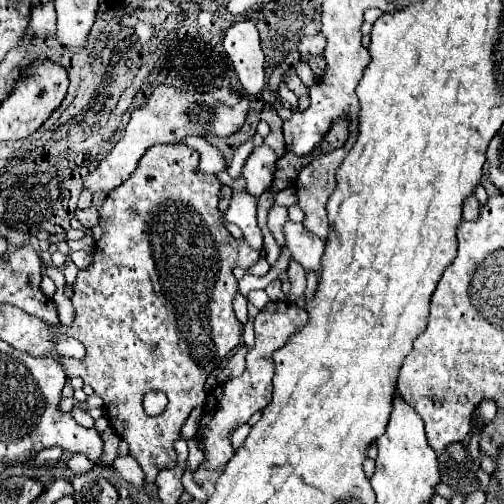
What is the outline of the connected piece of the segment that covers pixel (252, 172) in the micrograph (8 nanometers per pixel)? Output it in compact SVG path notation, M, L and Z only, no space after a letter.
M266 144L252 150L252 154L248 156L244 170L242 170L248 194L260 196L262 192L266 192L272 186L274 172L276 172L276 168L274 168L276 160L278 160L276 152Z

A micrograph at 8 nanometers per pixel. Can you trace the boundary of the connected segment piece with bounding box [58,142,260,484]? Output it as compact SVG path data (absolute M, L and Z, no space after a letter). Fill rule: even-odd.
M182 142L180 144L156 144L156 146L152 146L152 148L146 150L146 154L138 162L138 168L132 172L132 176L126 182L122 182L116 190L112 190L108 194L106 202L98 210L100 212L100 224L104 226L104 236L96 242L94 262L92 262L90 268L80 270L78 276L76 276L76 282L74 282L74 296L72 296L72 304L74 304L74 310L76 310L74 324L70 328L66 328L66 326L60 326L58 328L62 334L72 336L78 342L82 342L84 348L86 348L86 358L84 360L60 358L60 362L64 364L64 370L66 370L68 378L80 376L84 380L84 384L88 384L104 400L104 408L106 408L106 416L110 420L110 426L114 428L114 432L124 442L128 442L128 448L130 448L128 454L140 464L140 468L146 474L146 482L148 484L156 484L156 476L160 474L160 470L174 468L176 466L176 458L178 456L176 456L176 450L174 450L174 442L178 440L180 428L184 426L184 422L186 422L188 414L192 412L192 408L204 404L204 400L206 400L204 382L208 378L208 368L210 368L210 372L214 368L218 368L220 362L222 362L222 358L240 344L240 338L242 338L242 328L240 326L242 324L238 322L236 312L232 308L232 302L234 302L234 298L238 294L238 280L234 278L232 270L234 268L250 270L258 262L258 258L260 258L260 252L258 250L254 250L246 240L234 238L226 230L226 226L222 224L222 212L218 210L218 192L220 192L222 184L216 180L214 174L200 172L198 170L198 160L200 160L200 154L194 148L190 148L190 146L182 144ZM150 390L160 390L160 392L164 392L168 396L168 406L158 416L148 416L144 412L144 408L142 408L142 398Z

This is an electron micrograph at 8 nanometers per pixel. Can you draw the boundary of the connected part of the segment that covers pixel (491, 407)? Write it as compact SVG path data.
M484 400L478 408L476 408L476 422L480 426L484 426L486 422L490 422L492 418L496 418L496 404L492 400Z

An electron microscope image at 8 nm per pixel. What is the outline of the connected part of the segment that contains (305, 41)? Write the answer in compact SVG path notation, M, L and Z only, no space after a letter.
M314 34L314 36L304 36L300 42L298 42L298 50L302 54L302 58L308 58L308 56L318 56L324 52L324 46L326 46L326 38L324 34Z

